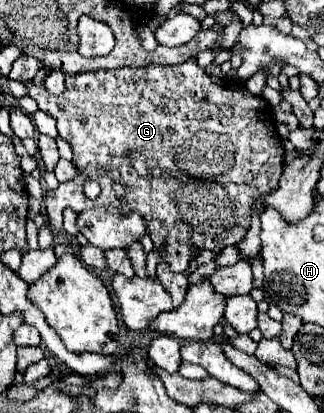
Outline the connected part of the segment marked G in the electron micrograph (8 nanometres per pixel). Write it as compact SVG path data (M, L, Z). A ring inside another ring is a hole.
M189 59L181 65L147 65L147 67L119 67L119 69L111 69L111 71L87 71L87 73L75 73L65 77L65 91L61 95L51 95L45 91L43 85L33 85L31 81L27 83L29 89L29 97L33 97L39 105L41 111L45 111L47 115L51 115L57 121L57 131L59 137L63 137L71 149L73 149L73 165L79 171L77 177L89 177L89 179L97 181L100 185L100 194L94 199L95 207L107 207L113 205L119 211L137 211L141 213L141 217L145 217L145 225L147 225L147 235L153 239L153 247L159 249L163 247L163 263L169 265L169 269L173 273L183 273L189 269L189 261L191 261L191 253L201 253L201 251L213 251L219 253L223 251L227 245L235 245L239 243L249 229L251 223L251 207L253 203L271 193L273 189L277 189L281 171L283 171L283 157L285 157L285 149L283 149L283 141L279 139L277 131L275 131L275 121L273 121L273 111L271 105L263 99L263 97L255 97L255 95L247 95L241 83L231 83L231 81L223 81L223 83L213 83L209 79L209 75L197 65L195 59ZM113 183L121 183L127 185L127 193L125 197L117 197L113 193Z

